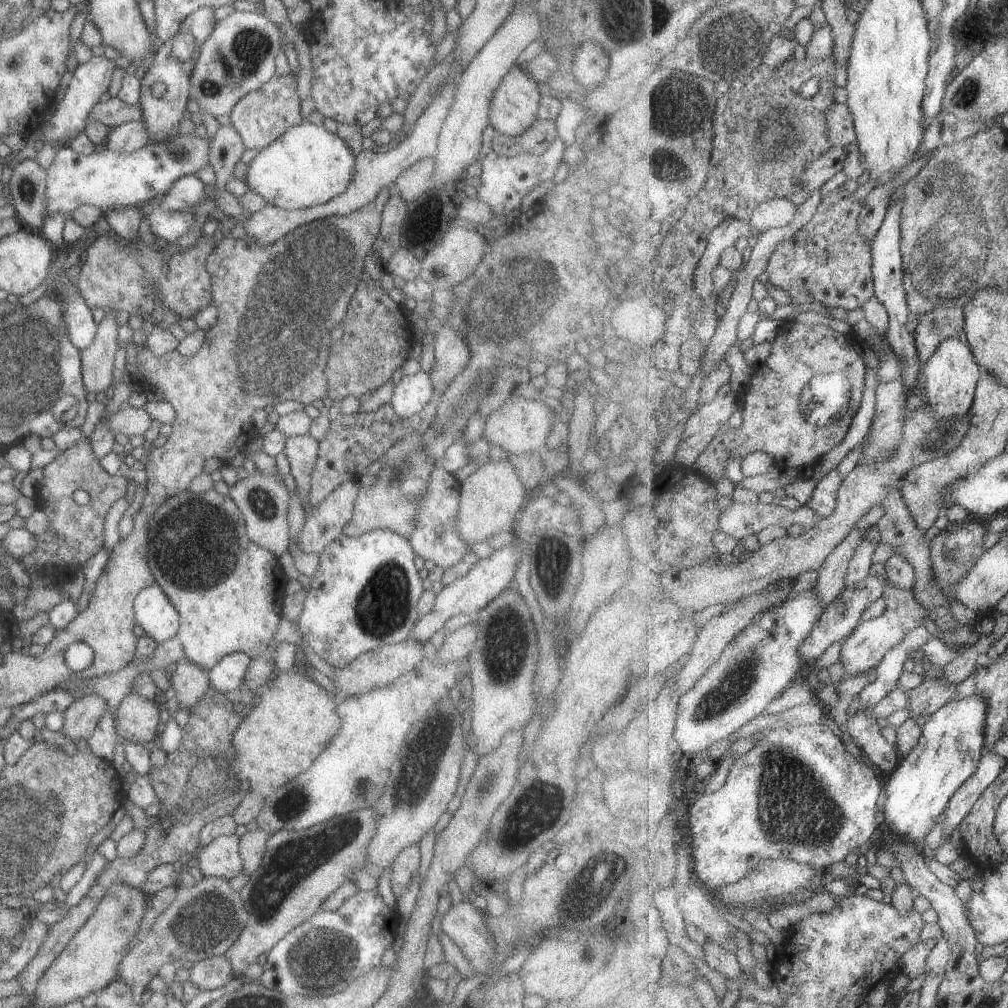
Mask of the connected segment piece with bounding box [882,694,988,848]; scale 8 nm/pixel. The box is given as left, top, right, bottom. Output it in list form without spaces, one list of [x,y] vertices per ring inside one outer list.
[[[973,694],[949,701],[922,722],[920,743],[905,758],[901,758],[884,786],[886,801],[882,810],[882,825],[886,833],[917,848],[925,844],[927,834],[933,830],[935,820],[945,812],[947,802],[979,768],[985,750],[987,714],[987,698]]]

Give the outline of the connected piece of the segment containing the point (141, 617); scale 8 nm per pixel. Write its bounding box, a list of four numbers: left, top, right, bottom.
[132,584,178,643]

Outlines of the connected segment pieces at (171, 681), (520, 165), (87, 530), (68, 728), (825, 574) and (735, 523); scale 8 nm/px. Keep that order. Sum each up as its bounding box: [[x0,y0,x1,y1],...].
[[168,657,210,709],[473,126,566,223],[19,437,127,587],[59,695,106,744],[812,528,869,608],[720,502,820,538]]

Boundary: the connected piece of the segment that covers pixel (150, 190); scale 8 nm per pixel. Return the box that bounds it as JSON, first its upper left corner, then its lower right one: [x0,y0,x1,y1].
[44,132,209,218]

